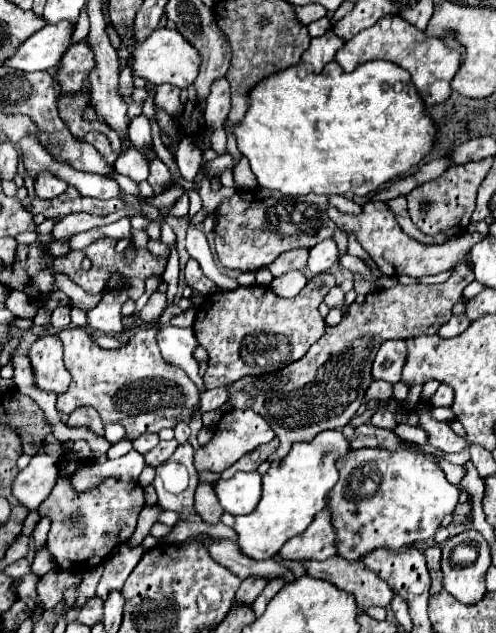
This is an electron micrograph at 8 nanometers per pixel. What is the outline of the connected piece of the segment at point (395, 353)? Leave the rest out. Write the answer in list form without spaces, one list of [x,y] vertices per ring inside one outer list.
[[[405,341],[383,343],[373,361],[373,379],[383,379],[391,385],[399,383],[405,361],[407,361],[407,343]]]

